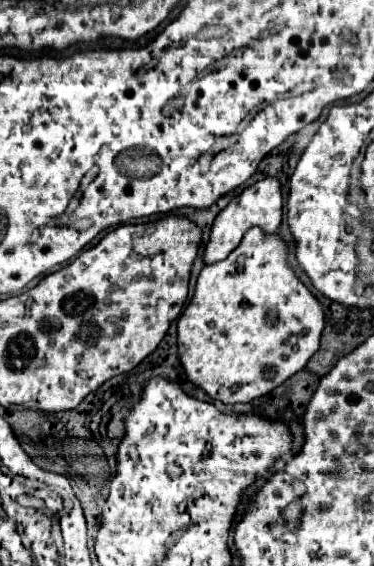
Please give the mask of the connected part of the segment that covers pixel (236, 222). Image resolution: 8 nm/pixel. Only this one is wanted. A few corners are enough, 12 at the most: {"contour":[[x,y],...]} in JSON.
{"contour":[[265,176],[215,218],[205,264],[235,250],[259,226],[283,220],[281,182]]}

